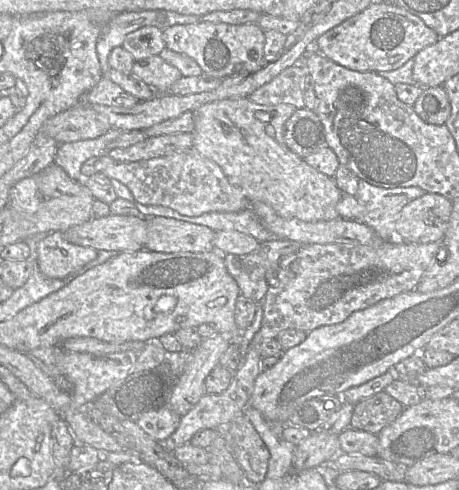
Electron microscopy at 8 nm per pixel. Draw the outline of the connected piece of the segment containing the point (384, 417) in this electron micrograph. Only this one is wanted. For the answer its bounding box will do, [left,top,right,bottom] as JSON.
[350,391,404,435]

